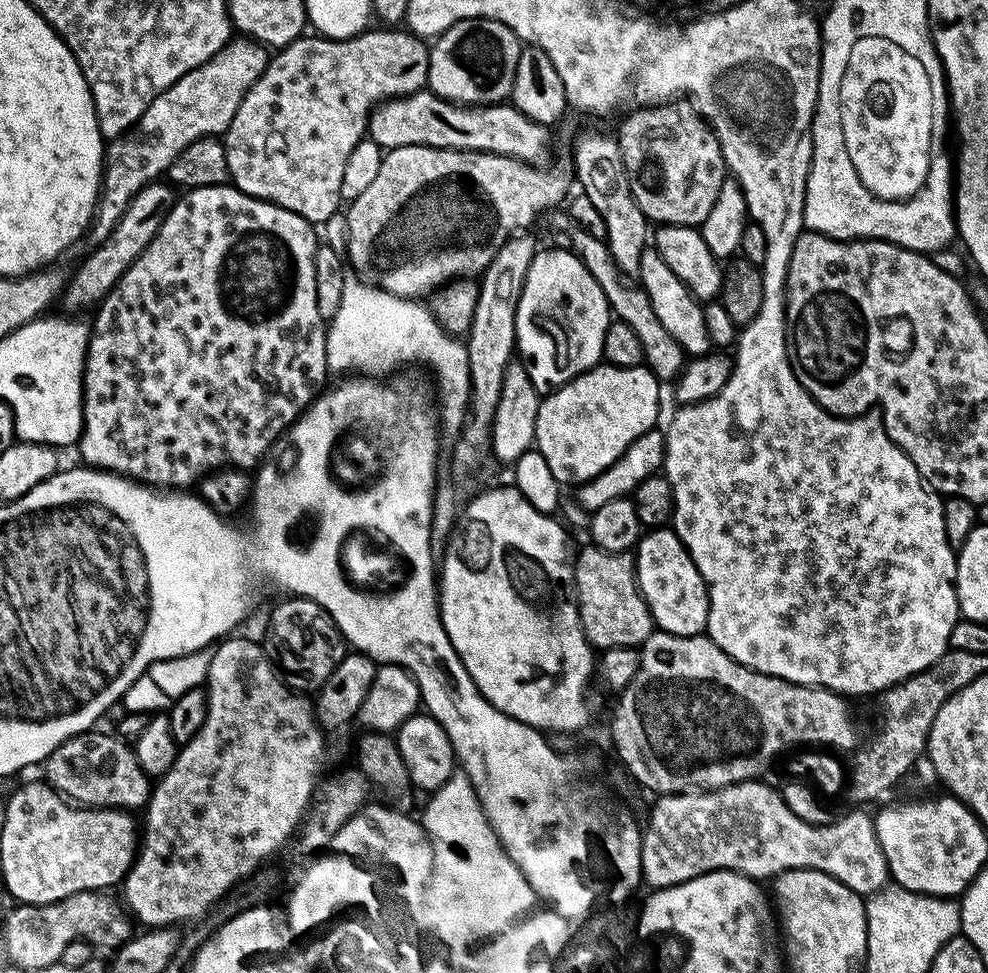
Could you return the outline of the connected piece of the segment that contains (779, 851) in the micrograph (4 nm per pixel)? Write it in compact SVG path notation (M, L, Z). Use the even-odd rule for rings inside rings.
M757 778L747 780L746 782L738 782L731 784L725 788L714 788L711 790L689 790L686 792L670 792L660 794L655 797L656 805L652 808L652 813L648 816L648 825L645 823L642 828L640 838L640 874L645 885L649 884L649 889L669 888L675 884L686 882L690 878L698 878L707 872L741 872L744 876L751 876L757 882L764 882L764 879L775 878L786 871L792 870L814 870L822 871L828 875L832 875L838 882L844 883L860 897L867 898L873 896L876 892L881 892L889 883L888 863L886 862L886 854L882 854L882 846L878 842L878 834L876 833L876 821L871 815L867 816L867 811L852 810L856 812L848 812L845 816L837 815L828 824L811 824L810 822L802 822L802 818L798 818L798 814L794 814L794 810L790 810L790 806L786 806L783 795L779 791L776 792L768 784L763 784L763 779Z

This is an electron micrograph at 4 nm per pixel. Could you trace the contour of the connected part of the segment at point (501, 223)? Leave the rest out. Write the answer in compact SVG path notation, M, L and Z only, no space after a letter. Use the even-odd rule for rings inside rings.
M407 144L397 148L389 148L382 158L382 167L374 177L374 182L363 194L358 194L347 205L346 211L346 260L351 271L369 284L377 284L382 290L386 290L395 296L405 296L407 300L420 300L431 297L432 293L461 279L476 278L483 273L490 262L494 262L494 254L502 250L502 246L512 236L521 230L528 230L536 220L536 215L546 208L552 208L555 204L563 205L566 197L574 188L574 172L568 168L548 168L549 166L533 166L525 160L519 160L513 156L503 156L493 152L471 152L470 150L458 150L457 148L431 148L421 144Z

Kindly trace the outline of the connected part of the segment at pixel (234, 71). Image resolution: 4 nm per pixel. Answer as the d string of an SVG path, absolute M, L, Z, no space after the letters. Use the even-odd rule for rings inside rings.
M247 38L229 40L222 50L218 50L218 54L211 56L202 66L182 74L182 78L178 78L178 82L174 82L174 86L170 86L162 94L158 94L158 98L154 98L154 102L150 102L150 106L146 106L142 118L138 118L136 124L126 129L121 136L115 137L105 147L104 174L100 178L102 191L99 200L96 201L96 215L93 216L86 233L89 245L95 246L106 242L106 238L110 238L114 226L118 226L122 214L126 214L134 197L148 184L157 183L167 173L168 167L178 158L178 154L182 154L182 150L186 150L186 146L190 146L190 142L203 136L219 137L227 130L230 122L234 122L234 114L238 114L238 106L242 106L242 98L246 98L250 86L254 86L254 82L258 82L262 70L266 70L269 59L269 49L257 40Z

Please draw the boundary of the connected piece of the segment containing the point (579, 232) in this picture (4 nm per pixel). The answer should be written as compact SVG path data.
M567 214L556 216L553 218L552 224L558 231L568 232L568 240L572 243L569 244L571 251L575 252L576 257L584 263L586 270L590 270L594 282L598 282L615 319L626 322L630 326L630 330L634 330L634 334L638 334L638 340L642 342L644 364L653 372L657 380L661 382L675 381L680 374L680 369L686 363L686 353L678 342L674 342L670 330L666 330L666 326L662 326L662 322L658 322L658 314L654 314L646 290L640 287L639 283L622 282L620 271L610 254L607 243L594 238L594 234L582 230L582 226L574 223L571 216Z

